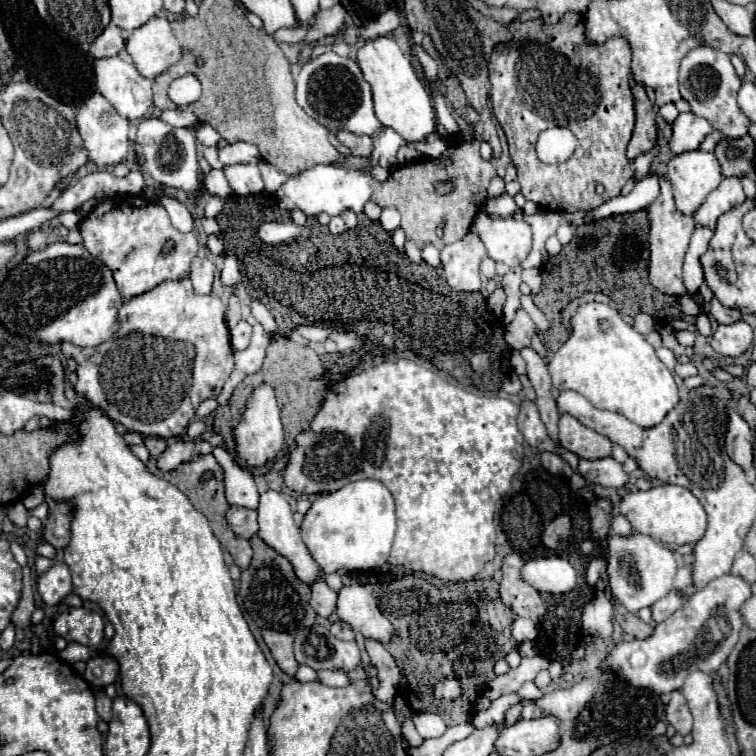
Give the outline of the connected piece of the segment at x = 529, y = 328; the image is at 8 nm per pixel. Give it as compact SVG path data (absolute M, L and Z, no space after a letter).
M519 309L515 319L507 325L507 331L505 331L507 345L519 351L519 349L531 345L533 335L535 335L535 323L531 321L531 317L523 309Z

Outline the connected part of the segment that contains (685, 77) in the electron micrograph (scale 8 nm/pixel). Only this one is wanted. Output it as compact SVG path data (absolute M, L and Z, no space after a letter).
M699 45L691 49L679 69L679 89L681 97L691 105L691 111L699 117L705 117L713 129L721 131L727 137L743 137L749 127L749 119L743 115L743 111L737 105L737 91L741 87L741 79L735 73L731 59L727 53L709 47L709 45Z

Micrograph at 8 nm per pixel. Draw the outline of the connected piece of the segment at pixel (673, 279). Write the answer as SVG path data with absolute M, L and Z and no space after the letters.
M659 177L661 193L659 197L647 207L647 217L649 217L649 279L651 285L667 295L683 295L685 285L683 285L683 259L685 251L689 247L689 237L695 229L695 219L687 217L683 213L675 213L675 201L671 195L671 185L667 177Z

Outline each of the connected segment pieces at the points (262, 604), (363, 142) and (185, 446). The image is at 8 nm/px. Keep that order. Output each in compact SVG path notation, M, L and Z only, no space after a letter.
M259 535L249 539L253 547L253 559L247 569L241 571L239 599L243 601L249 617L259 627L271 627L277 631L287 631L291 635L299 633L303 627L311 627L315 623L315 611L309 607L311 589L305 585L293 571L293 565L279 555L273 547L269 547Z
M341 129L337 133L337 137L345 147L351 149L351 155L355 155L355 157L367 157L373 151L373 139L367 135L355 135L355 133Z
M197 439L197 441L175 441L167 447L167 451L159 457L157 465L159 469L163 471L171 471L175 469L179 463L183 461L189 461L191 457L195 455L205 455L205 453L211 453L213 451L213 445L209 441L203 441L203 439Z

